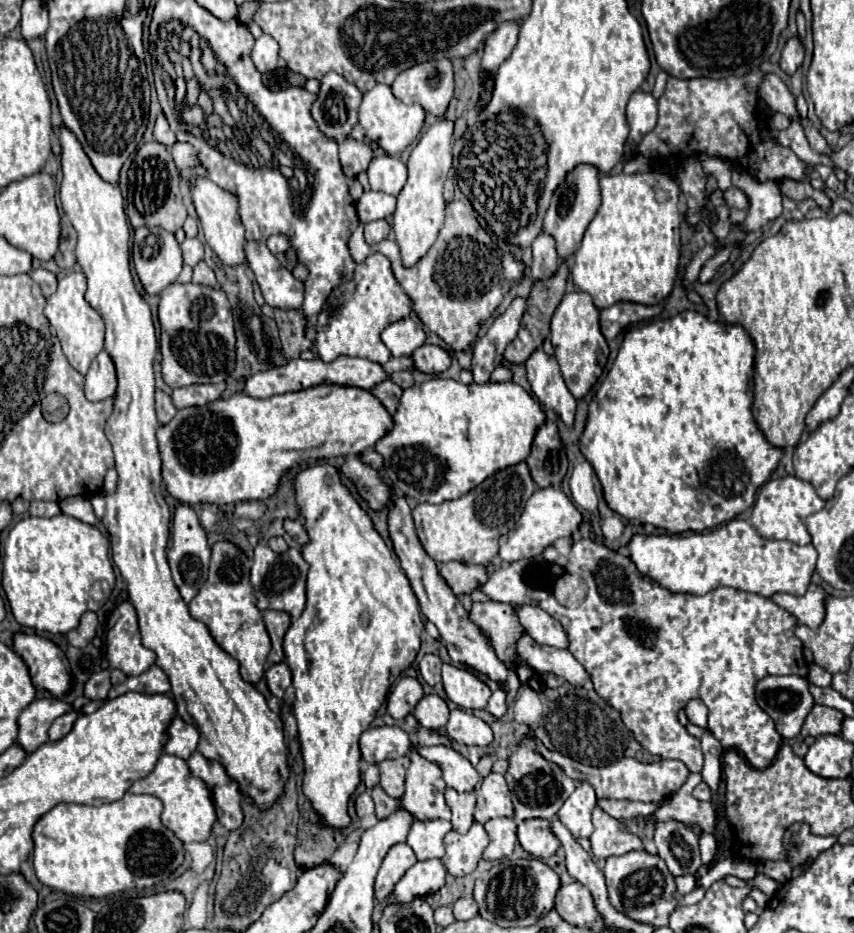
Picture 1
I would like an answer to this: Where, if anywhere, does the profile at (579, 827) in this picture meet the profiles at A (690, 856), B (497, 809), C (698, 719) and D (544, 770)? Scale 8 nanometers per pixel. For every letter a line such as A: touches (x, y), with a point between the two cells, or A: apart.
A: apart
B: apart
C: apart
D: touches (566, 800)

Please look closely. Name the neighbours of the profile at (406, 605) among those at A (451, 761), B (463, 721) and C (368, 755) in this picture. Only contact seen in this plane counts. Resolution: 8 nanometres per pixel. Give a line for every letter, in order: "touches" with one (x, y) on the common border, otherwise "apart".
A: apart
B: apart
C: touches (359, 745)

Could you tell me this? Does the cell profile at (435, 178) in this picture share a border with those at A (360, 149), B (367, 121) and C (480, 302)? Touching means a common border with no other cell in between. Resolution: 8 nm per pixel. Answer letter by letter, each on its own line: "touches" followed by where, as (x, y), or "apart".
A: apart
B: touches (417, 138)
C: touches (427, 249)

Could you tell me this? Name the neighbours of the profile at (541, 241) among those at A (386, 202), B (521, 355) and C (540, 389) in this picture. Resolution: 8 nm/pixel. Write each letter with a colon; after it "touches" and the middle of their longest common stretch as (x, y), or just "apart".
A: apart
B: touches (550, 276)
C: apart

